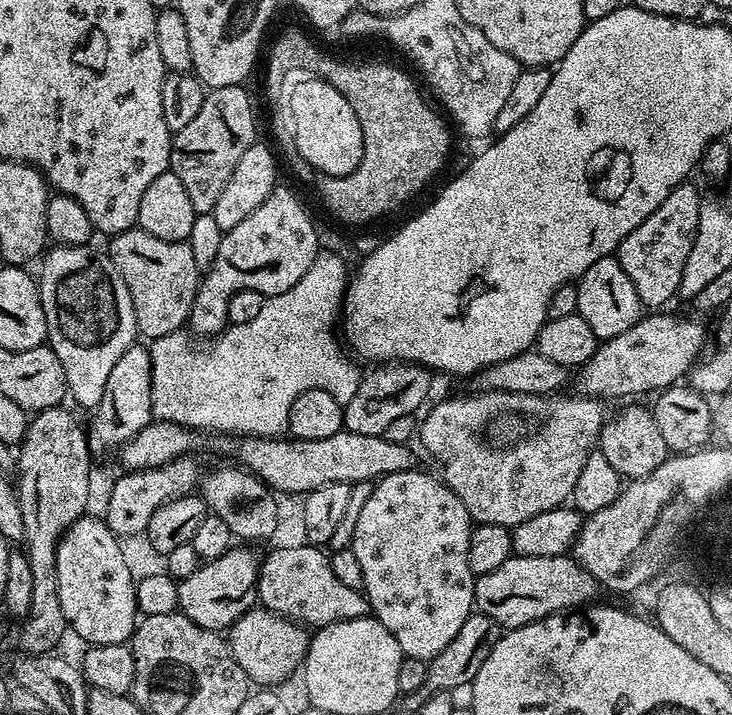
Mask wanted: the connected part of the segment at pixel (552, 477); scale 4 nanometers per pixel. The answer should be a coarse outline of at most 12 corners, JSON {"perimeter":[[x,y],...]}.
{"perimeter":[[477,391],[418,428],[477,525],[571,497],[590,396]]}

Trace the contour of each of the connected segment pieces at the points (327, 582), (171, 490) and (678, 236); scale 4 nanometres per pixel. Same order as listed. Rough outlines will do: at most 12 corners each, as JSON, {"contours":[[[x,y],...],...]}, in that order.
{"contours":[[[301,542],[262,560],[259,603],[319,630],[369,615],[368,598]],[[191,455],[125,471],[108,496],[108,529],[147,533],[167,500],[197,491]],[[677,186],[620,243],[641,305],[680,291],[702,195]]]}

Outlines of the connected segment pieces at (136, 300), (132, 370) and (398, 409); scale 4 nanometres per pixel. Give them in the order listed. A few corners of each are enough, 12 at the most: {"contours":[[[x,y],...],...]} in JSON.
{"contours":[[[140,227],[107,241],[136,331],[188,324],[202,270]],[[134,342],[110,370],[104,416],[86,428],[96,458],[153,423],[152,363]],[[384,362],[360,377],[344,428],[383,436],[425,407],[433,373]]]}

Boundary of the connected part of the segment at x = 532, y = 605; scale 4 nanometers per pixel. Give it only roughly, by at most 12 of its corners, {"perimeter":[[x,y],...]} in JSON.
{"perimeter":[[513,554],[476,576],[475,611],[507,630],[583,609],[571,555]]}

